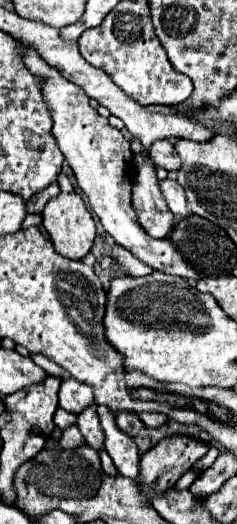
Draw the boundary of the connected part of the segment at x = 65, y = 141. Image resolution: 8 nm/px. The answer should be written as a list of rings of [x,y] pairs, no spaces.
[[[18,41],[18,45],[24,57],[24,65],[28,65],[30,73],[36,75],[42,83],[44,101],[54,121],[52,133],[58,141],[58,147],[64,153],[68,165],[72,167],[78,187],[86,195],[92,211],[100,217],[104,229],[114,237],[118,245],[132,251],[146,265],[162,273],[178,275],[184,279],[200,279],[202,275],[186,263],[186,259],[180,255],[176,245],[172,245],[172,241],[152,239],[140,227],[130,203],[130,189],[132,189],[130,179],[134,175],[134,157],[132,157],[130,141],[122,135],[122,131],[110,127],[108,119],[102,117],[94,107],[90,107],[90,97],[84,91],[76,89],[76,85],[72,85],[72,81],[68,81],[62,73],[56,73],[56,69],[52,69],[52,65],[48,65],[36,53],[36,49],[26,47],[22,41]]]

